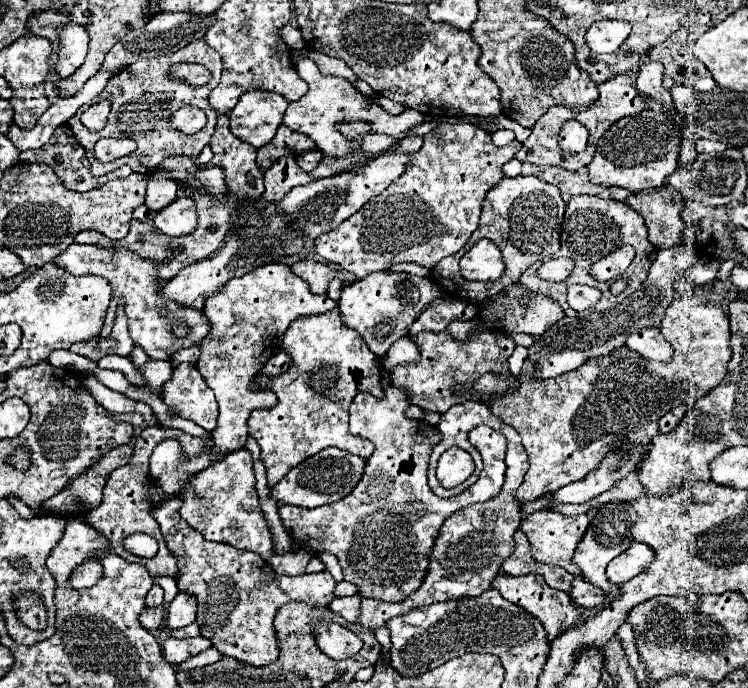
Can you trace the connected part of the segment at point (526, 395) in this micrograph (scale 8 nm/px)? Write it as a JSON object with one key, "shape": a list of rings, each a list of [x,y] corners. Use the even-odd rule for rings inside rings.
{"shape":[[[681,296],[673,300],[673,304],[667,308],[665,318],[661,322],[661,330],[665,330],[665,340],[671,342],[675,356],[671,362],[651,362],[641,358],[637,352],[629,348],[619,348],[617,352],[611,352],[609,356],[593,358],[579,366],[573,372],[549,378],[549,380],[531,380],[527,378],[529,372],[533,372],[533,364],[523,364],[523,384],[515,392],[505,392],[499,398],[493,398],[489,402],[489,410],[499,416],[505,424],[513,426],[521,438],[525,452],[529,456],[529,470],[525,474],[523,484],[517,488],[515,500],[519,504],[527,504],[531,500],[537,500],[549,492],[555,492],[563,488],[569,482],[583,480],[593,468],[599,466],[601,458],[617,450],[621,444],[627,442],[651,442],[651,438],[657,434],[657,420],[669,412],[677,404],[689,404],[693,406],[695,400],[699,400],[703,394],[707,394],[711,388],[715,388],[723,376],[727,374],[727,362],[731,358],[729,348],[729,318],[721,304],[709,302],[701,296]]]}

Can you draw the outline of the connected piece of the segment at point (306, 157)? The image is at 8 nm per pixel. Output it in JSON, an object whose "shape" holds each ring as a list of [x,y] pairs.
{"shape":[[[307,150],[297,156],[297,164],[303,172],[313,172],[321,160],[323,160],[323,154],[319,150]]]}

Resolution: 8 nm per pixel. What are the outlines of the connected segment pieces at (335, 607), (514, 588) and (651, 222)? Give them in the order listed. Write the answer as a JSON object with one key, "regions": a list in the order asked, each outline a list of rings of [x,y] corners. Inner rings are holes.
{"regions":[[[[359,596],[334,598],[329,604],[329,608],[337,614],[341,614],[349,622],[357,622],[359,618]]],[[[499,574],[495,580],[493,580],[493,588],[497,588],[505,600],[521,606],[523,610],[527,610],[529,614],[533,614],[545,628],[547,632],[547,640],[555,640],[557,636],[561,636],[563,632],[567,632],[569,628],[575,628],[583,622],[583,608],[579,608],[571,596],[567,592],[561,592],[561,590],[553,590],[545,584],[543,576],[539,574],[525,574],[525,576],[505,576],[505,574]]],[[[665,184],[655,190],[635,192],[627,204],[645,218],[649,240],[655,248],[669,248],[679,242],[685,228],[681,220],[683,198],[673,186]]]]}

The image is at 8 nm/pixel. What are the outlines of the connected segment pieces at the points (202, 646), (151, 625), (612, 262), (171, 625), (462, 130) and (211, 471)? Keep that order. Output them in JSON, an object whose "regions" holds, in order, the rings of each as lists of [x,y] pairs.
{"regions":[[[[195,636],[195,638],[185,638],[185,640],[177,640],[177,638],[167,638],[163,644],[163,658],[171,664],[177,666],[181,662],[185,662],[189,656],[199,654],[203,650],[211,648],[211,642],[205,640],[203,636]]],[[[163,606],[143,610],[143,612],[141,612],[141,616],[139,616],[139,622],[141,622],[141,626],[143,626],[143,628],[147,628],[147,630],[155,630],[155,628],[163,626],[163,614],[165,614]]],[[[619,248],[611,256],[601,258],[601,262],[593,264],[593,276],[597,280],[611,280],[615,276],[621,276],[625,268],[633,260],[633,250],[631,248]]],[[[179,592],[175,596],[175,600],[167,606],[167,614],[165,614],[165,628],[169,632],[173,630],[179,630],[187,624],[191,624],[195,620],[195,598],[185,594],[185,592]]],[[[463,122],[441,124],[439,128],[425,134],[423,140],[423,148],[409,154],[405,172],[395,182],[391,182],[379,196],[365,202],[363,208],[355,212],[349,220],[345,220],[339,228],[321,234],[315,240],[315,250],[325,262],[337,264],[357,278],[379,270],[389,270],[397,262],[417,262],[421,266],[433,268],[441,258],[459,252],[467,244],[469,236],[479,226],[485,194],[503,178],[501,166],[515,158],[515,154],[523,146],[521,142],[513,140],[511,144],[499,148],[493,144],[491,134],[477,128],[475,124]]],[[[245,448],[232,452],[221,462],[193,474],[187,482],[183,482],[177,498],[181,500],[181,518],[191,528],[199,530],[207,540],[227,542],[235,548],[251,550],[263,560],[269,560],[275,554],[273,534],[259,506],[259,496],[255,490],[252,456]]]]}

